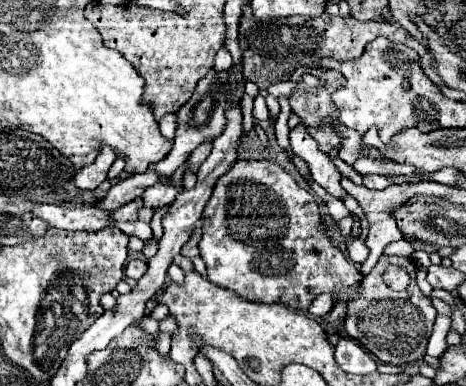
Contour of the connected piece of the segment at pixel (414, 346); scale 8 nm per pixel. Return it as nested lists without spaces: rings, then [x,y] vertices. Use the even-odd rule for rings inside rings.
[[[382,254],[378,264],[372,268],[372,272],[362,280],[360,298],[348,304],[348,316],[344,320],[344,330],[348,332],[352,340],[364,346],[380,362],[402,366],[402,364],[418,362],[426,354],[426,344],[432,334],[438,312],[432,306],[432,300],[424,296],[420,288],[416,286],[416,268],[418,266],[410,258]],[[400,262],[410,272],[410,284],[402,292],[394,292],[384,284],[382,272],[386,270],[388,264],[400,264]]]

